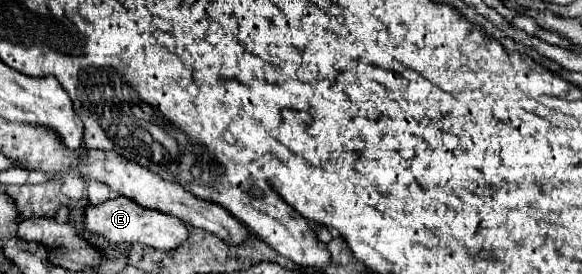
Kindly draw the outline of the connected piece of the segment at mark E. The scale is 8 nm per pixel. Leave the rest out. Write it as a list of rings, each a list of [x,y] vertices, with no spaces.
[[[124,195],[108,199],[102,205],[88,205],[86,207],[86,229],[92,233],[104,235],[112,243],[132,243],[132,245],[140,243],[140,245],[150,245],[160,251],[176,249],[188,239],[188,227],[182,221],[178,221],[172,215],[164,215],[156,209],[146,209]]]

